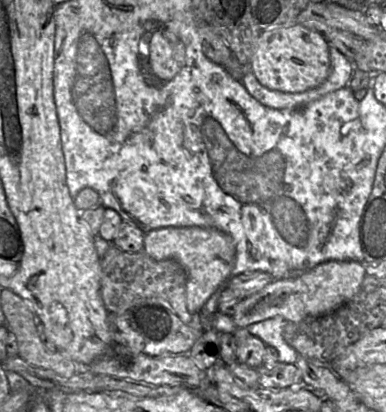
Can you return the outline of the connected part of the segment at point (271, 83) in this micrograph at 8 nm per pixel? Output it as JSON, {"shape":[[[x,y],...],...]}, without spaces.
{"shape":[[[299,24],[263,31],[251,58],[250,71],[270,90],[301,93],[317,88],[331,72],[330,44],[323,34]]]}

